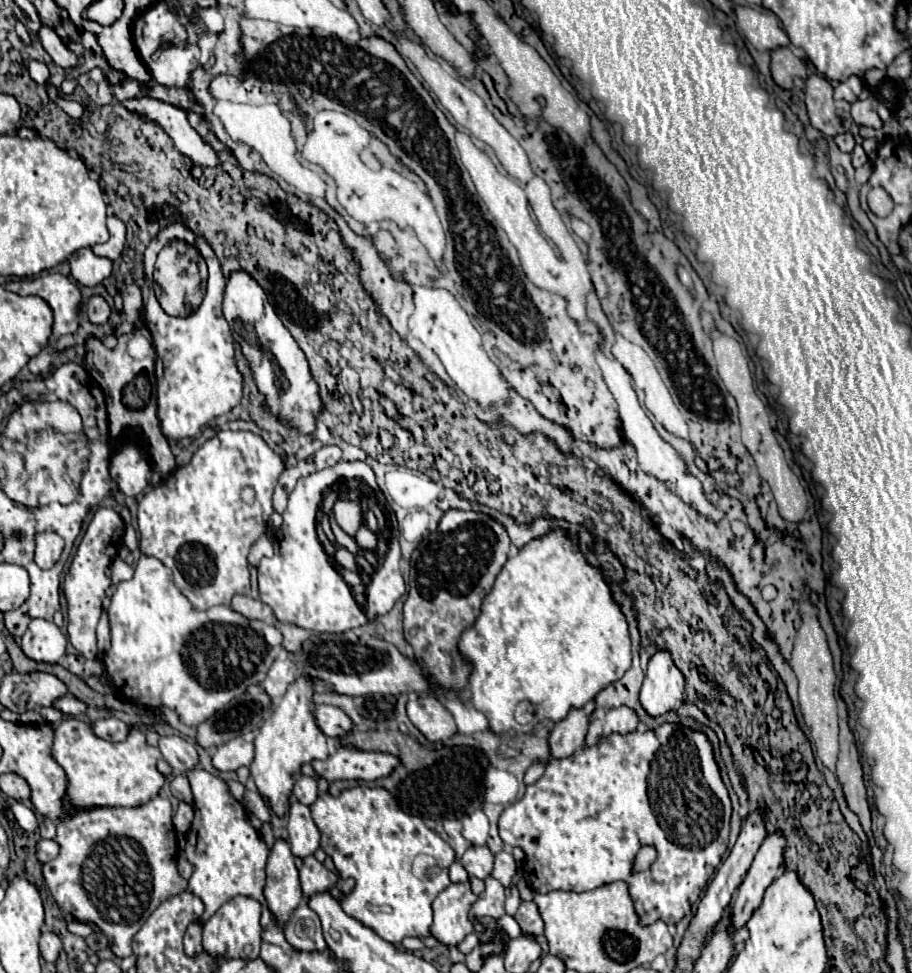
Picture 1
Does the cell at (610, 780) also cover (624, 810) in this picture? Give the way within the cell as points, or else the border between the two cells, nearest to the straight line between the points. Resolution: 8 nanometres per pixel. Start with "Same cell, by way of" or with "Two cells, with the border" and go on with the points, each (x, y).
Same cell, by way of (614, 789)

